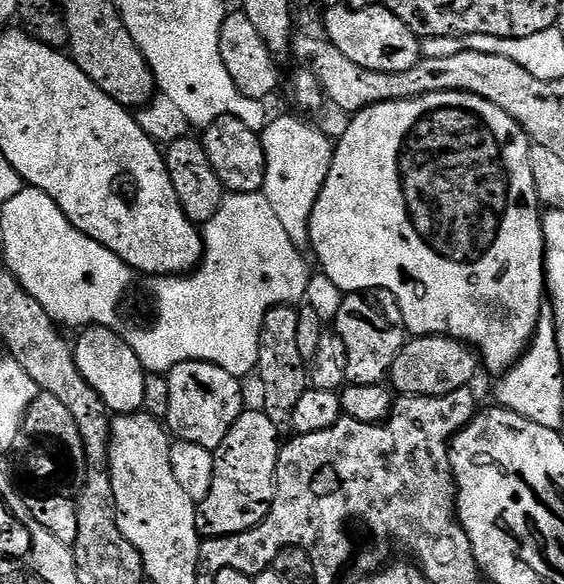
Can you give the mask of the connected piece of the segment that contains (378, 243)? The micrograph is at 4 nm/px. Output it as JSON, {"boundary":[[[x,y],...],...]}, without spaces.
{"boundary":[[[465,91],[426,93],[413,99],[386,101],[367,107],[351,116],[344,136],[335,144],[329,175],[317,197],[309,219],[310,251],[320,262],[319,270],[345,293],[360,293],[363,287],[381,287],[396,298],[400,306],[402,326],[413,336],[444,335],[447,339],[459,339],[478,352],[485,368],[503,373],[519,361],[528,350],[532,335],[540,320],[540,312],[546,303],[544,286],[544,238],[542,237],[542,204],[534,189],[534,173],[530,173],[530,149],[528,135],[498,105],[490,105],[482,97]]]}

